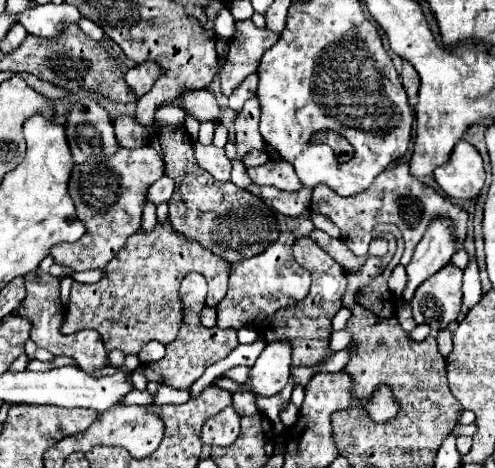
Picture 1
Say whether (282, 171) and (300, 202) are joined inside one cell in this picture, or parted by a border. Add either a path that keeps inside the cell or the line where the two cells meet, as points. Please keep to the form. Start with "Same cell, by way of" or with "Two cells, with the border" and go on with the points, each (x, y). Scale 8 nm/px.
Two cells, with the border (257, 188), (262, 185), (271, 185), (283, 189), (284, 191), (296, 192), (297, 190), (300, 190), (303, 186)

